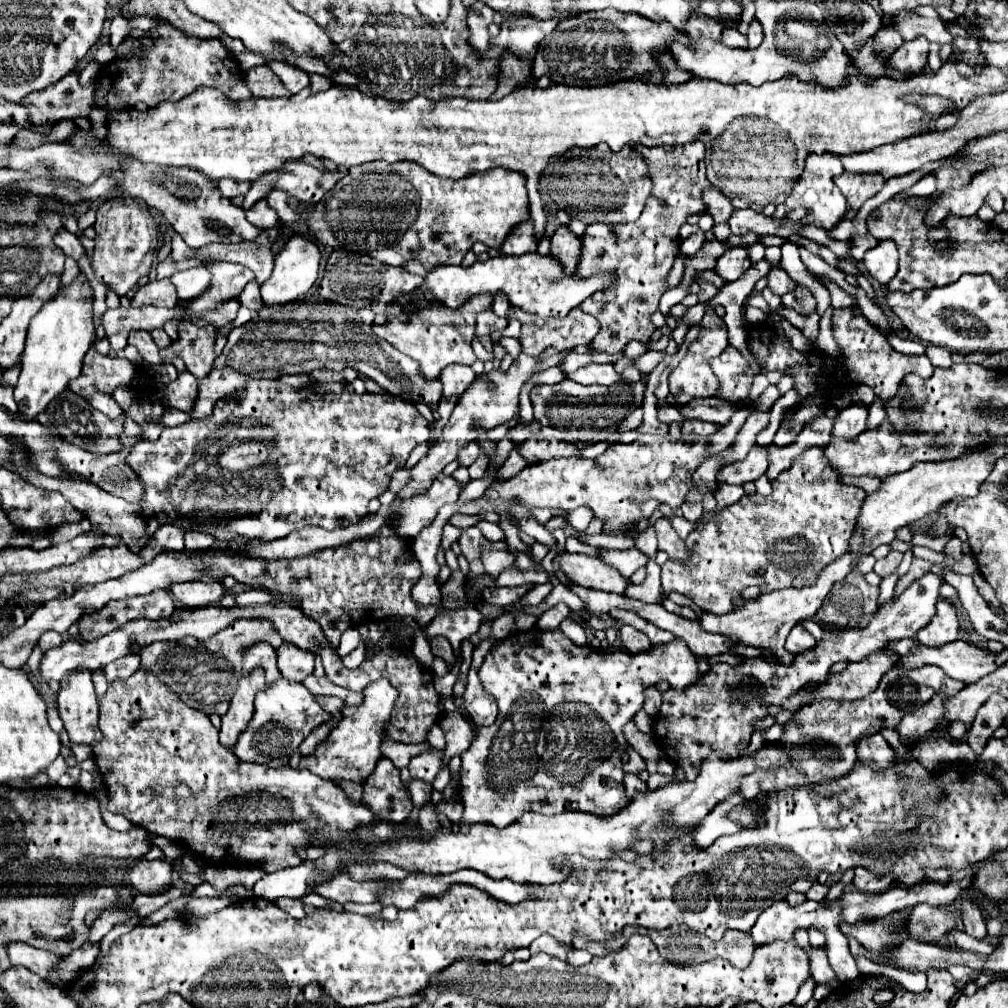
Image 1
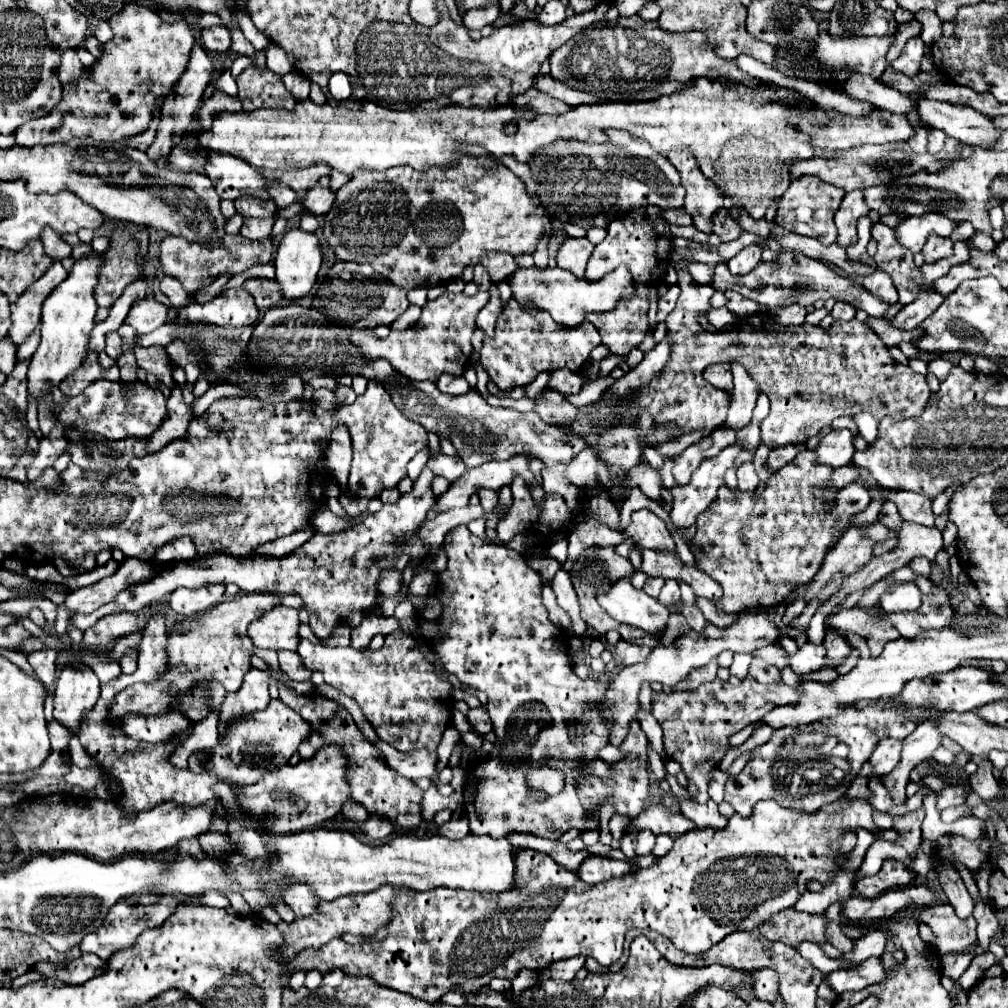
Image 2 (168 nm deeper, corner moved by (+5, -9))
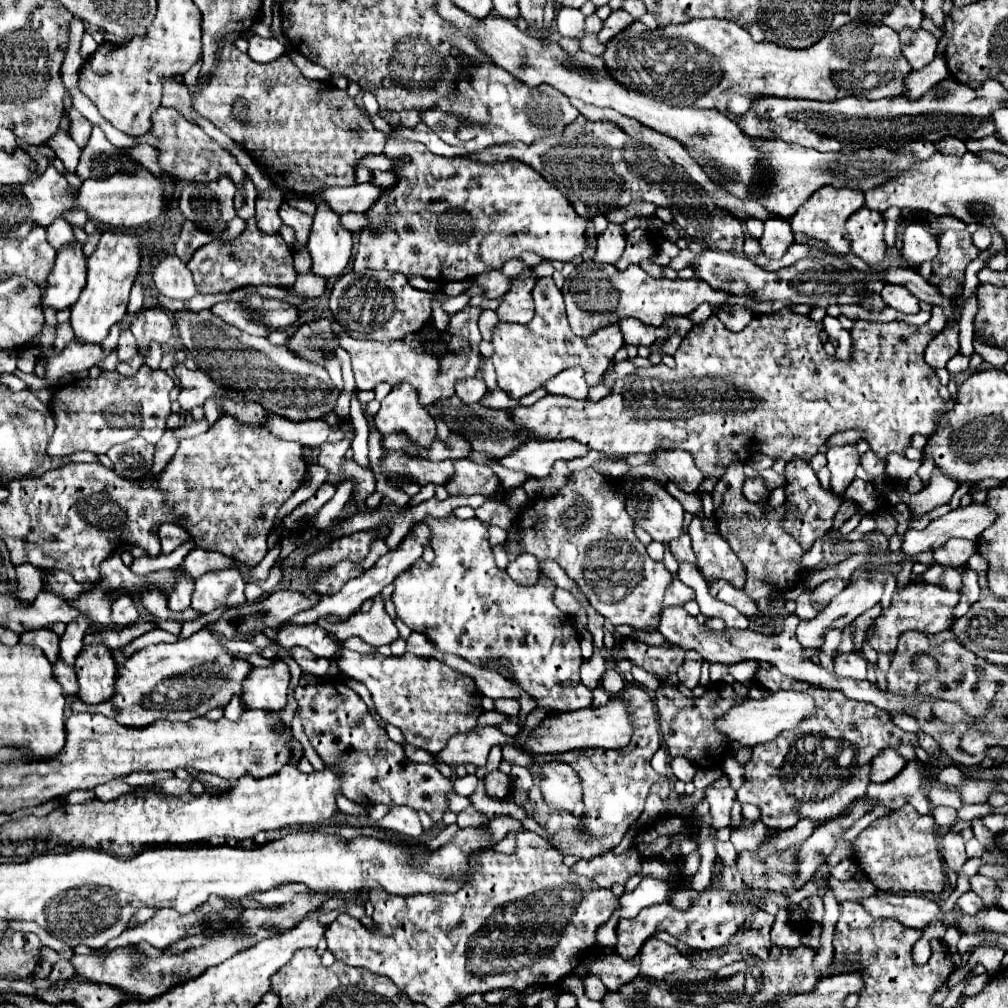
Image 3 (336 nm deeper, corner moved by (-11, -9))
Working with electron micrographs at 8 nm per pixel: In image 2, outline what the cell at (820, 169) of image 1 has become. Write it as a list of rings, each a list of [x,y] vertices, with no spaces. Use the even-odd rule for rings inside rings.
[[[812,175],[800,177],[790,183],[788,191],[780,199],[780,207],[776,213],[776,223],[788,231],[794,231],[798,235],[814,237],[824,245],[832,245],[836,241],[836,225],[834,225],[834,213],[838,211],[842,199],[844,199],[844,189],[838,189],[830,183],[824,183]]]

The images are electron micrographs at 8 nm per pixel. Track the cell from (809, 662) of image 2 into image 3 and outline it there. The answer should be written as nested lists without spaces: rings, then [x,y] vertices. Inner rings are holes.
[[[860,651],[840,653],[834,659],[834,673],[838,677],[852,677],[852,679],[866,679],[868,661],[860,655]]]

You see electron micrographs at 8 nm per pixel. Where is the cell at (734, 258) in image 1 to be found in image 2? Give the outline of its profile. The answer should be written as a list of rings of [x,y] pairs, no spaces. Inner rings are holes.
[[[752,243],[752,245],[744,247],[736,257],[732,257],[728,261],[728,267],[734,275],[746,275],[748,271],[752,271],[760,263],[760,255],[762,255],[762,247]]]

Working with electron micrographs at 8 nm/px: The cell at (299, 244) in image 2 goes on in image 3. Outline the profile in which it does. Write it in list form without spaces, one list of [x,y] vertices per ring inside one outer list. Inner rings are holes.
[[[320,205],[306,243],[312,257],[312,273],[322,279],[336,279],[344,273],[352,255],[352,235],[340,225],[330,207]]]

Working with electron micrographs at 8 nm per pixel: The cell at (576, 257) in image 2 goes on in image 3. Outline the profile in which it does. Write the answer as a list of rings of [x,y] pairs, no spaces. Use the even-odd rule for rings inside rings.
[[[608,225],[608,229],[604,233],[598,235],[596,239],[596,255],[594,261],[596,263],[610,263],[614,265],[624,251],[626,245],[626,237],[622,231],[622,225]]]

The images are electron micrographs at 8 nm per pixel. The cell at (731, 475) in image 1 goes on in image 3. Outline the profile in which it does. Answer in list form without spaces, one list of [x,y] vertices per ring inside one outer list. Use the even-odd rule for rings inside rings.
[[[762,477],[746,479],[746,483],[744,483],[744,495],[750,501],[762,501],[768,495],[768,487],[766,487],[764,479]]]

